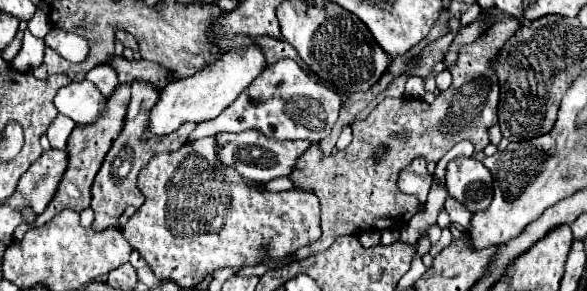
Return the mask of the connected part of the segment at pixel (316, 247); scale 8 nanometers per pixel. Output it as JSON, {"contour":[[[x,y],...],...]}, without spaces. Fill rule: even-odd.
{"contour":[[[503,16],[487,36],[475,40],[473,44],[461,46],[455,66],[451,68],[453,82],[441,92],[433,104],[421,98],[385,98],[367,120],[355,122],[353,142],[347,150],[337,152],[337,156],[321,156],[319,144],[311,146],[303,158],[299,158],[291,180],[299,188],[311,188],[321,202],[323,210],[323,234],[311,246],[299,248],[293,256],[265,264],[287,264],[289,260],[303,260],[307,256],[325,252],[343,234],[361,234],[367,230],[403,228],[413,214],[417,214],[419,200],[411,194],[403,194],[397,188],[399,172],[411,164],[415,158],[425,158],[427,162],[439,162],[441,156],[461,140],[469,140],[475,152],[483,152],[489,144],[487,130],[497,124],[497,104],[499,104],[499,80],[493,68],[495,56],[501,52],[505,42],[519,30],[519,22],[511,16]],[[375,146],[387,146],[383,162],[371,160]]]}

